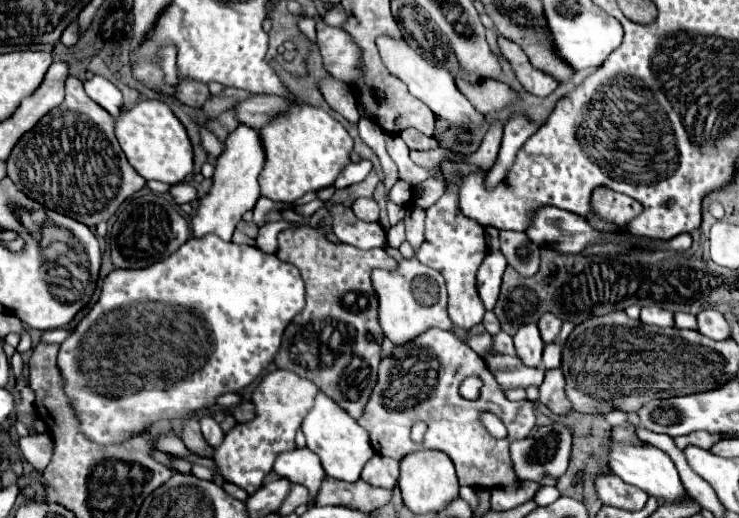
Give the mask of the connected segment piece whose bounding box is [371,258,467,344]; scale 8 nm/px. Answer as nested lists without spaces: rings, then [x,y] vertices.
[[[417,258],[413,260],[397,260],[395,270],[373,270],[371,272],[371,282],[377,292],[379,300],[379,326],[383,328],[383,334],[393,342],[393,344],[403,344],[409,338],[419,336],[419,332],[435,326],[444,324],[450,326],[450,330],[465,338],[467,330],[459,328],[451,322],[447,316],[447,290],[443,276],[427,266],[423,266]]]

